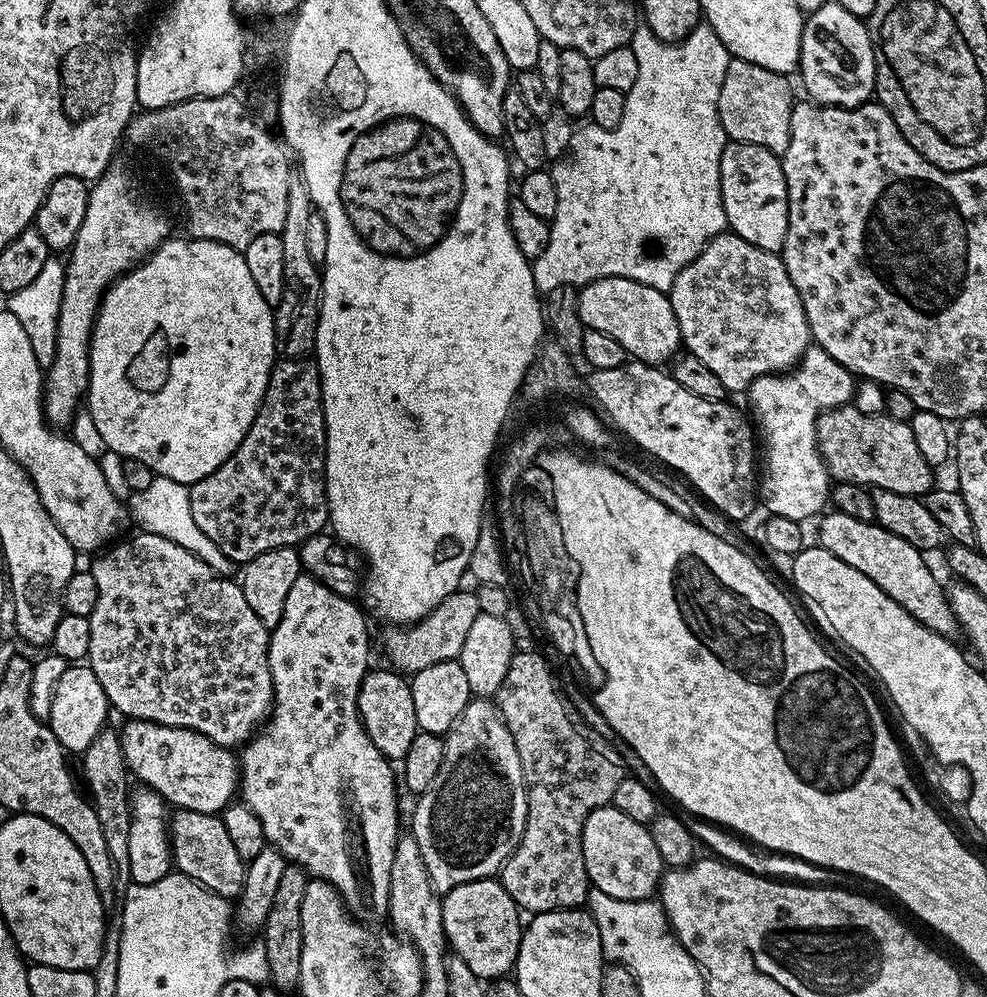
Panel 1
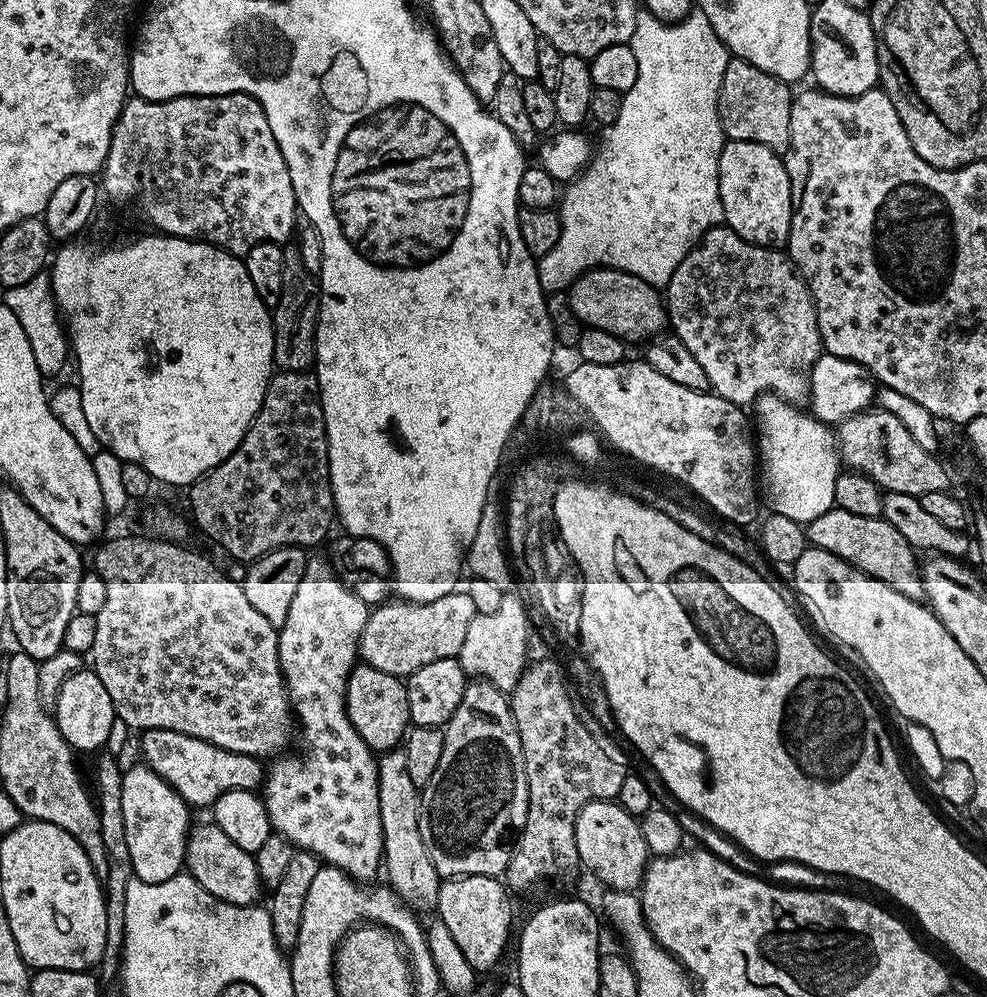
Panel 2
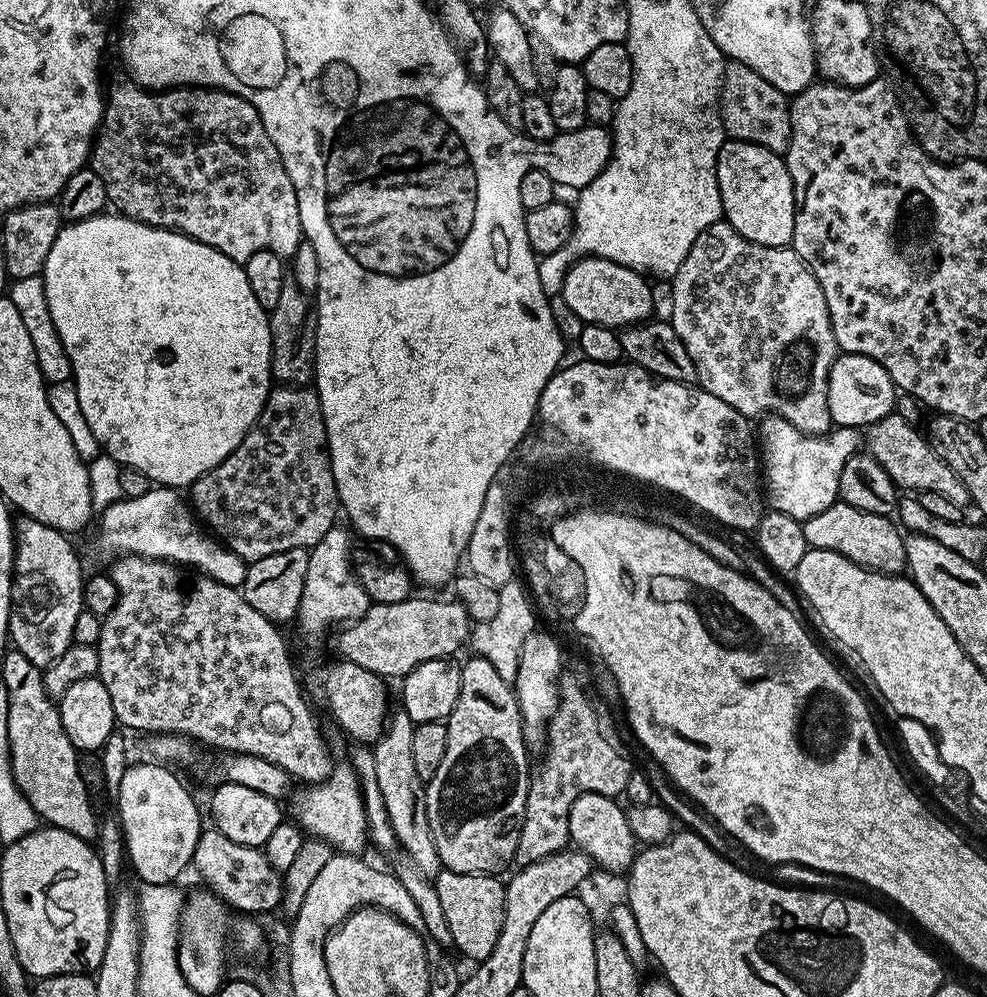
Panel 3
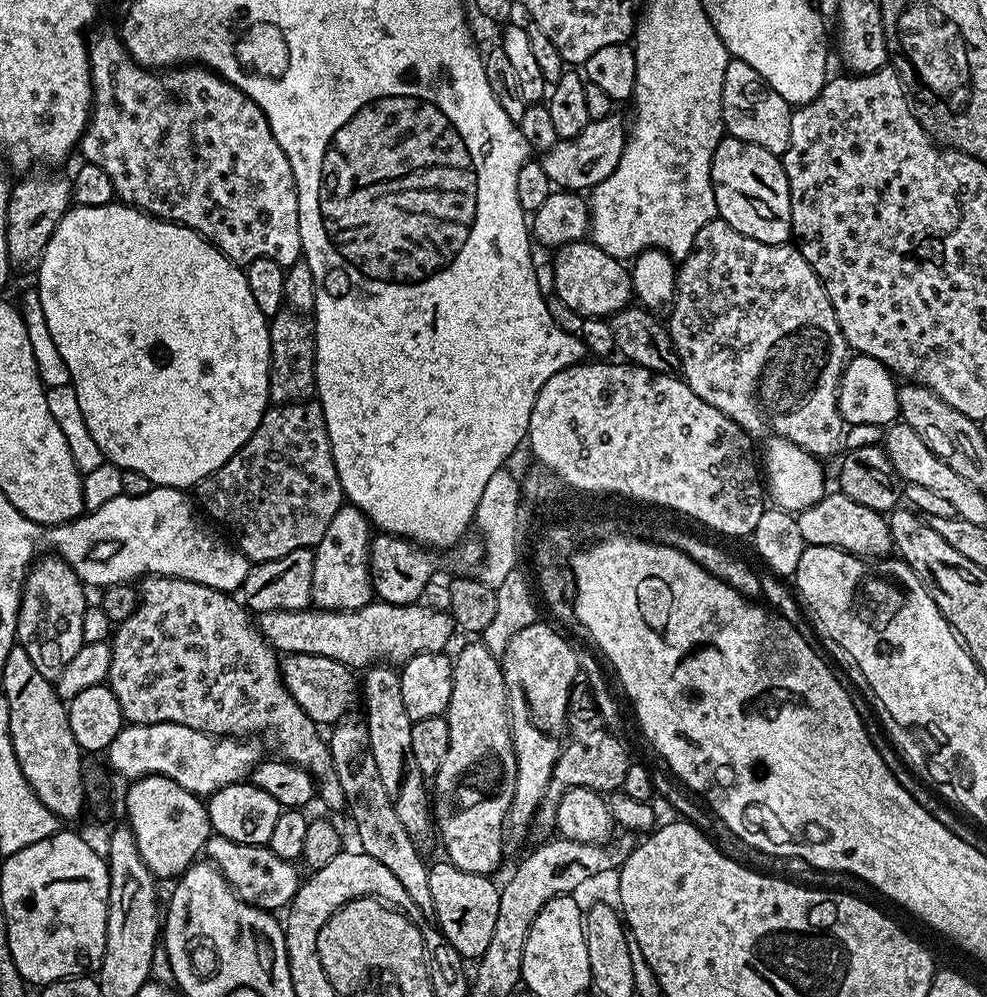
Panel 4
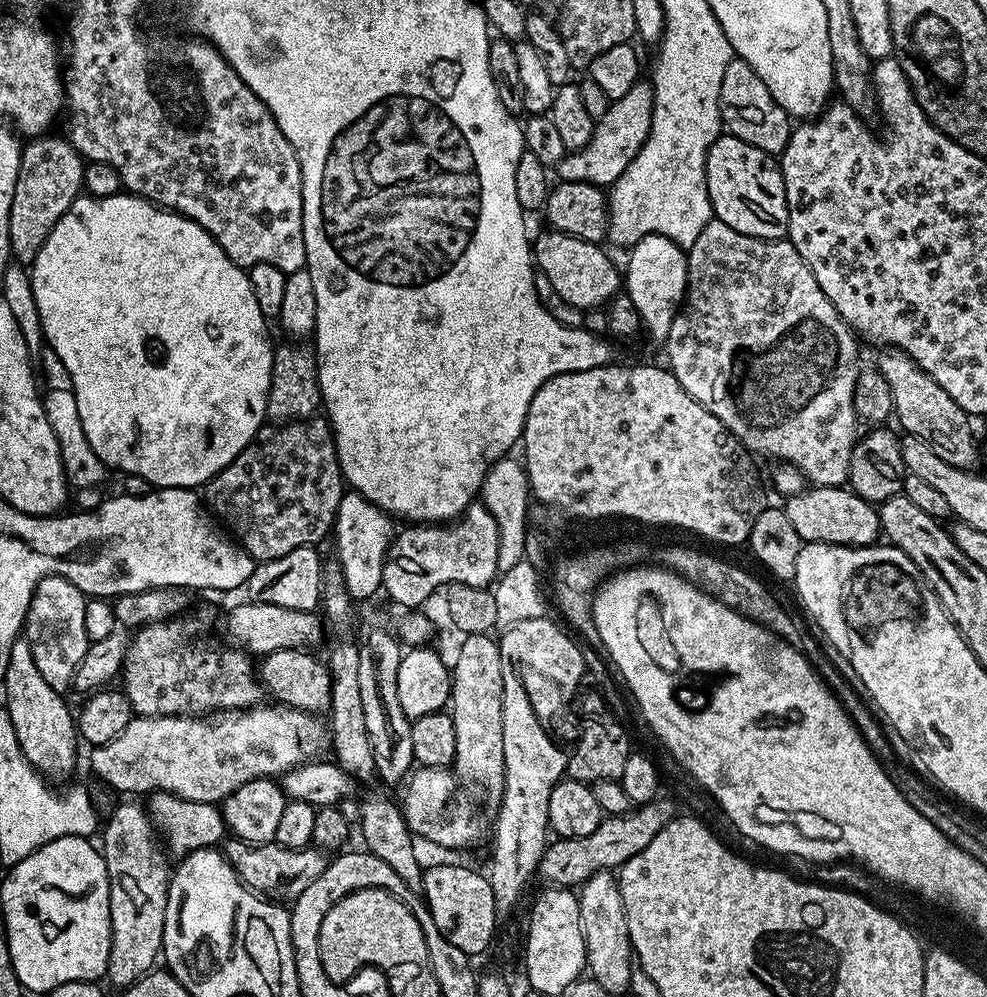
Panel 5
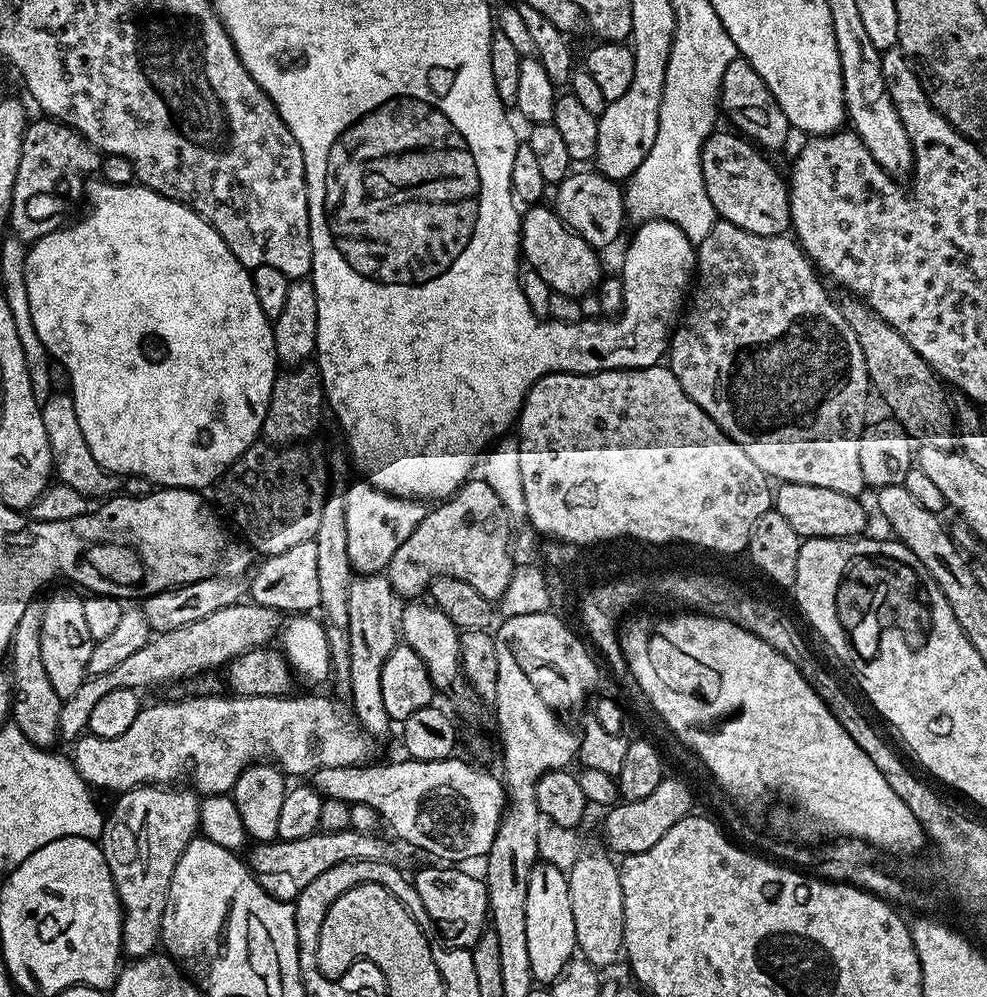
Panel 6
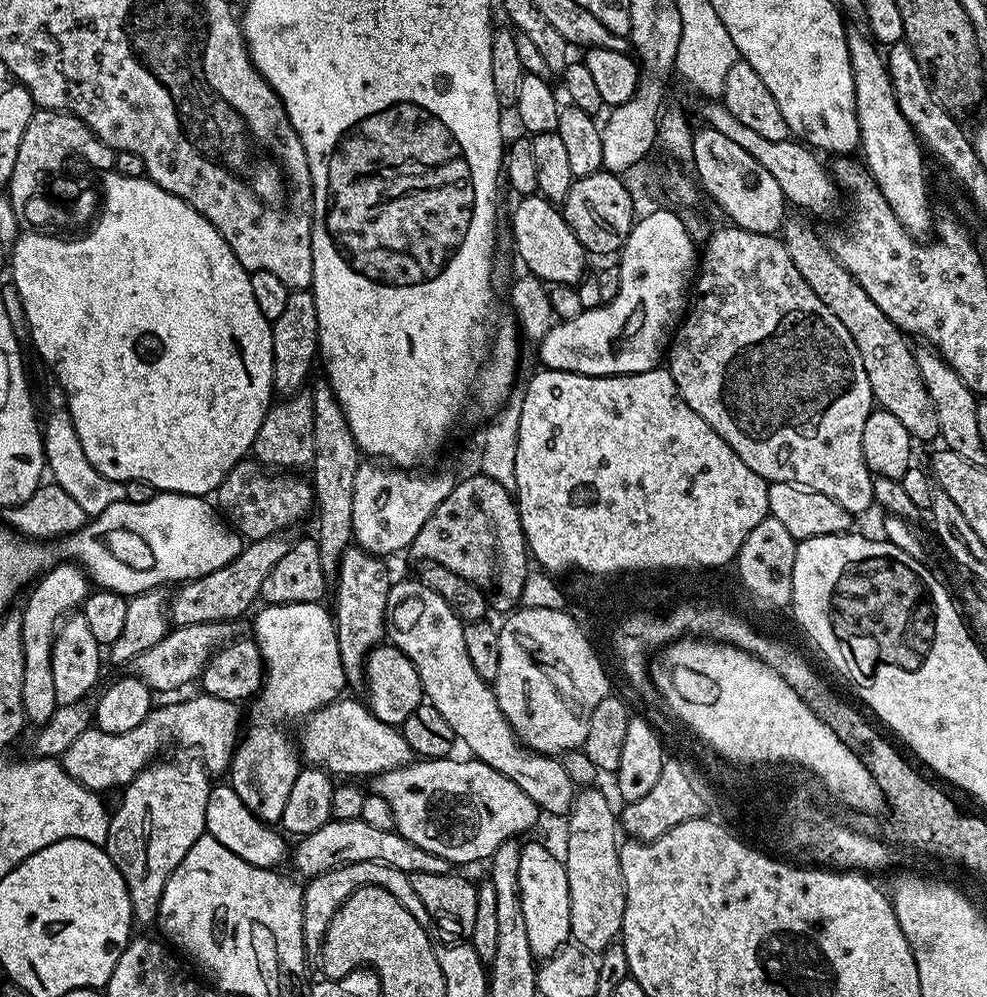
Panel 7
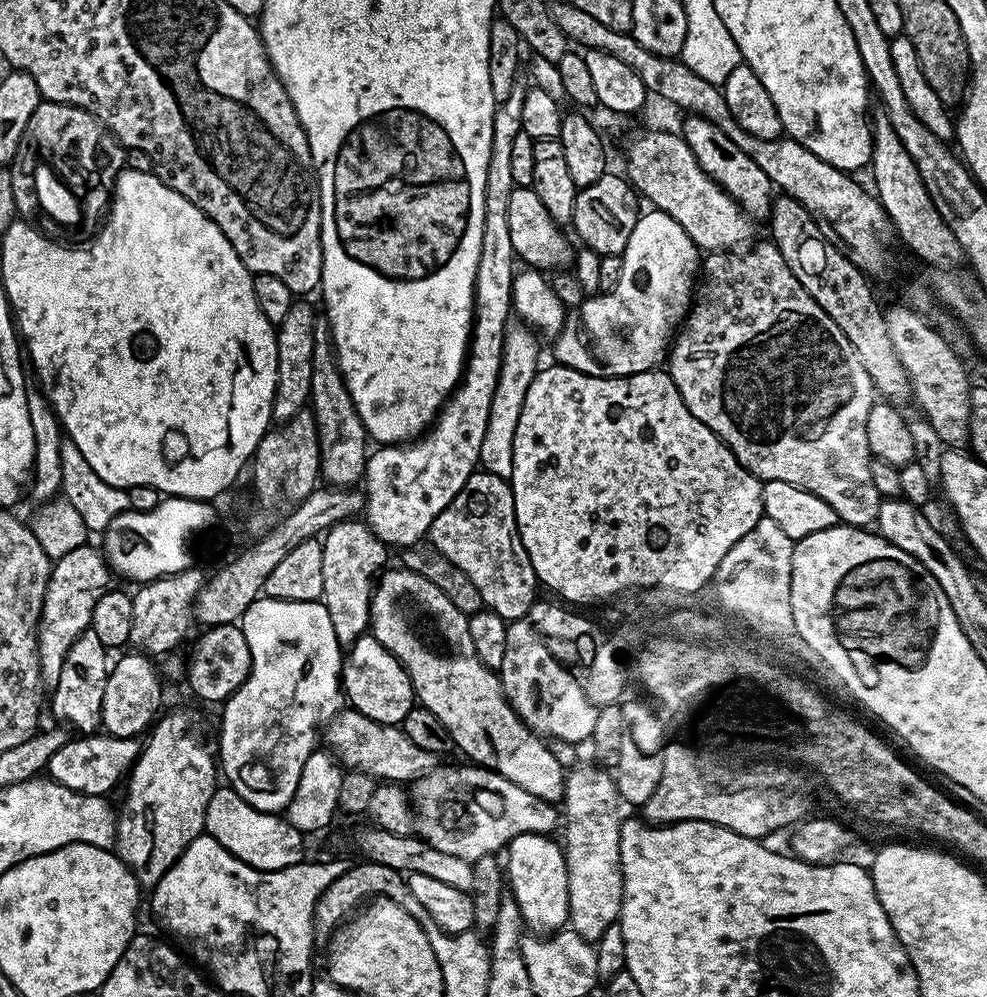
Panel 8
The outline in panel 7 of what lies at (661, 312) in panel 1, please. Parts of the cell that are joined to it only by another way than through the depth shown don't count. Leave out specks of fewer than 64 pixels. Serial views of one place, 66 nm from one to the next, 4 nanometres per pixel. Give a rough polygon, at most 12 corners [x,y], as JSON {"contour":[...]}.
{"contour":[[522,196],[516,252],[544,284],[579,285],[584,248],[553,201]]}

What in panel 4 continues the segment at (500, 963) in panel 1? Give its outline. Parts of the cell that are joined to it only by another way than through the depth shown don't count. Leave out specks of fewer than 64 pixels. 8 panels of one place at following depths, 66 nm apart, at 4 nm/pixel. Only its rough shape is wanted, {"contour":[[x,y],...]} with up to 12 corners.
{"contour":[[433,863],[434,920],[465,958],[486,954],[495,879]]}

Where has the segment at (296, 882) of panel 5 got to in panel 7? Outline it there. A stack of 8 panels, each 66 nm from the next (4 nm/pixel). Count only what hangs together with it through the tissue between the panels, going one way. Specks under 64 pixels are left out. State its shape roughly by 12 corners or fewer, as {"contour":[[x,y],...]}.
{"contour":[[328,820],[290,852],[297,877],[378,862],[409,874],[446,858],[365,820]]}

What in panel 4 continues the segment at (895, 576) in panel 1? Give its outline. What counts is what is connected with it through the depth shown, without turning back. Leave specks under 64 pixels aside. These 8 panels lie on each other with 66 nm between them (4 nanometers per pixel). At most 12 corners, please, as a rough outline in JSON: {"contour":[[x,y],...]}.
{"contour":[[829,491],[796,521],[808,546],[893,551],[885,513]]}

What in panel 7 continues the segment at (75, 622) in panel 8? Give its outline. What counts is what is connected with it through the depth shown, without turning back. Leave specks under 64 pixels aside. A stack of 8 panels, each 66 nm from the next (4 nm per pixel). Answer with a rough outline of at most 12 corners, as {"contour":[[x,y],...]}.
{"contour":[[57,562],[19,615],[22,706],[39,726],[57,705],[56,629],[90,591],[79,564]]}

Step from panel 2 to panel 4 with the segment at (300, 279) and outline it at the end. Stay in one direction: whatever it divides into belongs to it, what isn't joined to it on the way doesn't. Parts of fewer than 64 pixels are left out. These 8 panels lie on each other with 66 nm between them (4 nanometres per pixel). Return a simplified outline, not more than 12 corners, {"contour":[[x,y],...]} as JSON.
{"contour":[[307,315],[271,317],[268,398],[316,396],[316,329]]}

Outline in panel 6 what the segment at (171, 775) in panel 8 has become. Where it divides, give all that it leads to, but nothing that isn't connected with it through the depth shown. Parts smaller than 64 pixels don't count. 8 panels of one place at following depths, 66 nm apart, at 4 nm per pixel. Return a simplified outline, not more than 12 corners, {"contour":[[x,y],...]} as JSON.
{"contour":[[191,787],[121,792],[98,843],[124,914],[151,956],[174,866],[200,828]]}

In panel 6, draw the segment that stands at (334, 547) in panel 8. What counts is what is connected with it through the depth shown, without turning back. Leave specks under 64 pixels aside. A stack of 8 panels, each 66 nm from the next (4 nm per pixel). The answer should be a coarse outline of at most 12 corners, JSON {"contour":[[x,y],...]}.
{"contour":[[387,575],[350,590],[350,708],[369,736],[393,727],[382,674],[398,643]]}

